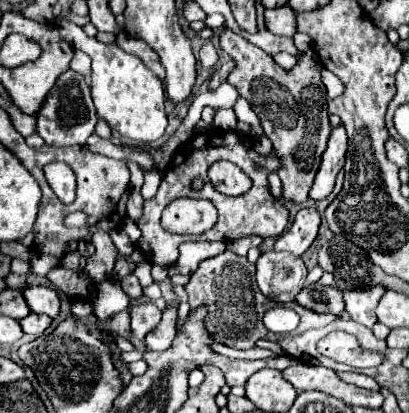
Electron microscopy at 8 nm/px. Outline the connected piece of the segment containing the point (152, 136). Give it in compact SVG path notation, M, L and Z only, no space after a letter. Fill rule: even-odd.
M59 20L61 36L77 50L83 50L93 58L91 72L91 98L95 102L97 114L111 126L113 132L131 140L131 142L155 142L165 134L167 116L165 116L165 96L163 86L157 74L153 74L137 56L127 54L115 44L101 44L95 38L89 38L77 24Z

